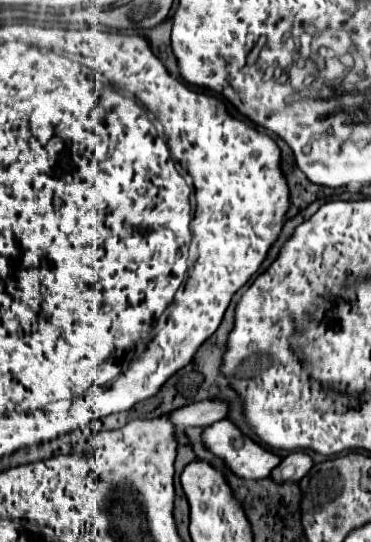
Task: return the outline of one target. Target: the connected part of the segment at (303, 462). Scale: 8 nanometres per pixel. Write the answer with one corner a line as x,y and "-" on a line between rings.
291,452
283,464
273,469
271,478
276,482
299,482
313,466
313,460
307,452

